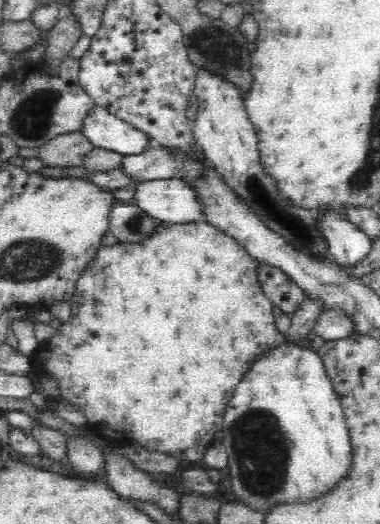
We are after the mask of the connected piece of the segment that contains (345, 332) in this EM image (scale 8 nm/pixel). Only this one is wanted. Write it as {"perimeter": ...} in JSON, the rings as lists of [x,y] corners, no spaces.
{"perimeter":[[[327,308],[315,321],[315,336],[325,341],[347,338],[355,330],[354,318],[342,308]]]}

